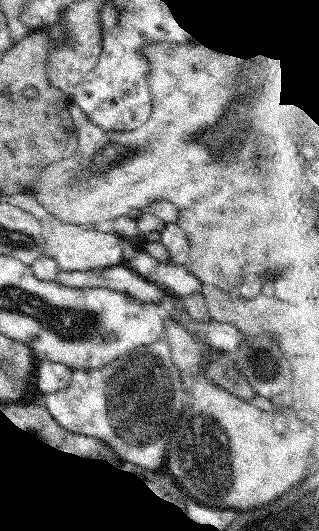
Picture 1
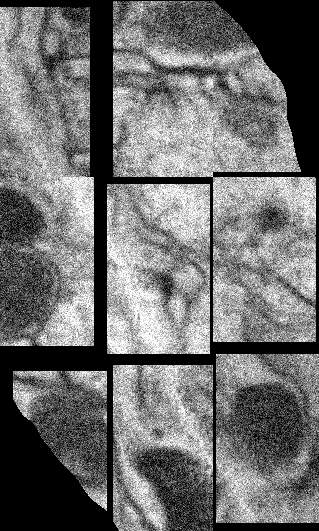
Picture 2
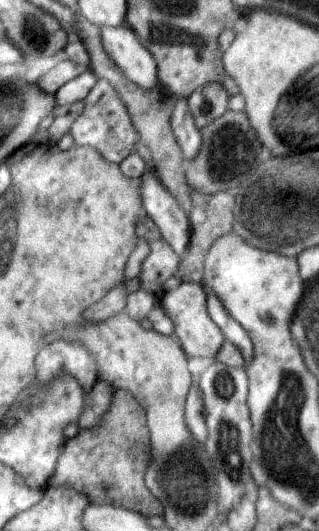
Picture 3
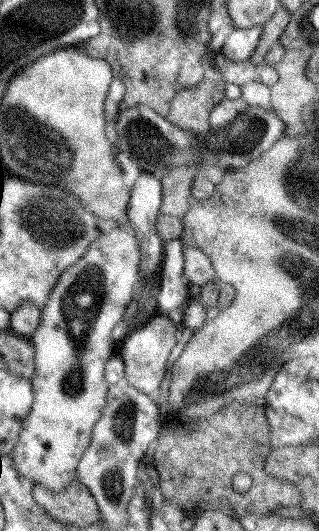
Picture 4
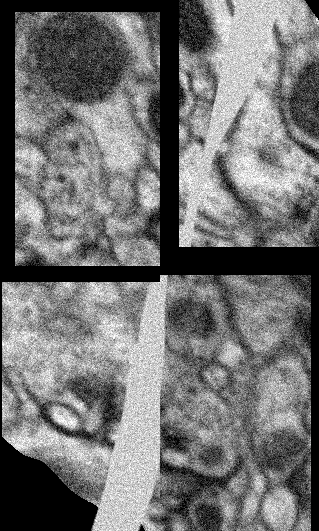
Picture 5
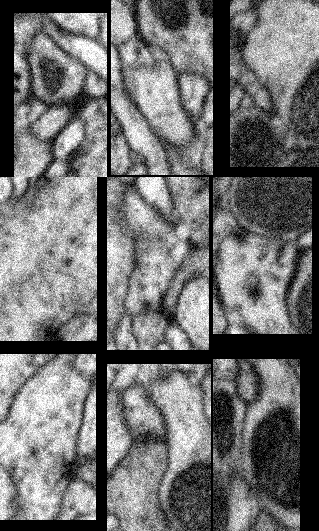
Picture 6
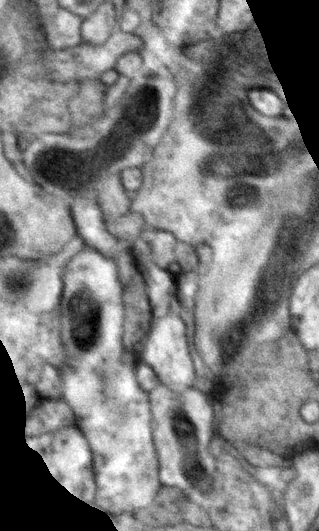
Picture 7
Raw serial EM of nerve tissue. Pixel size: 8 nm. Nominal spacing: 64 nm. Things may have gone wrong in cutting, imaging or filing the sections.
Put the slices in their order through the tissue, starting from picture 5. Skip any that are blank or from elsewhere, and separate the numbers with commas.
5, 6, 2, 3, 1, 4, 7

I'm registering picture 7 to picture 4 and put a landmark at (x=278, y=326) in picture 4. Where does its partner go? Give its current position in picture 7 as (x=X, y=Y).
(x=265, y=259)

